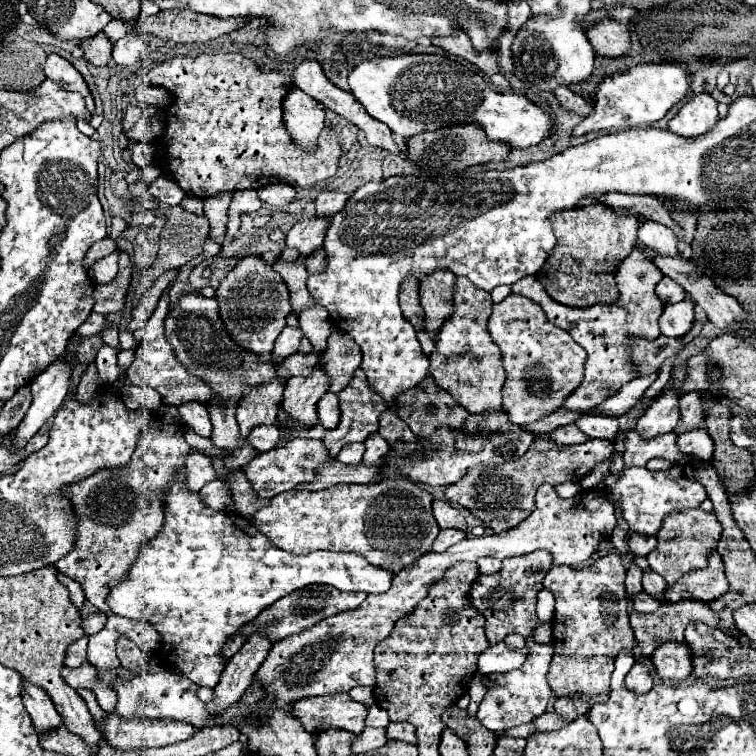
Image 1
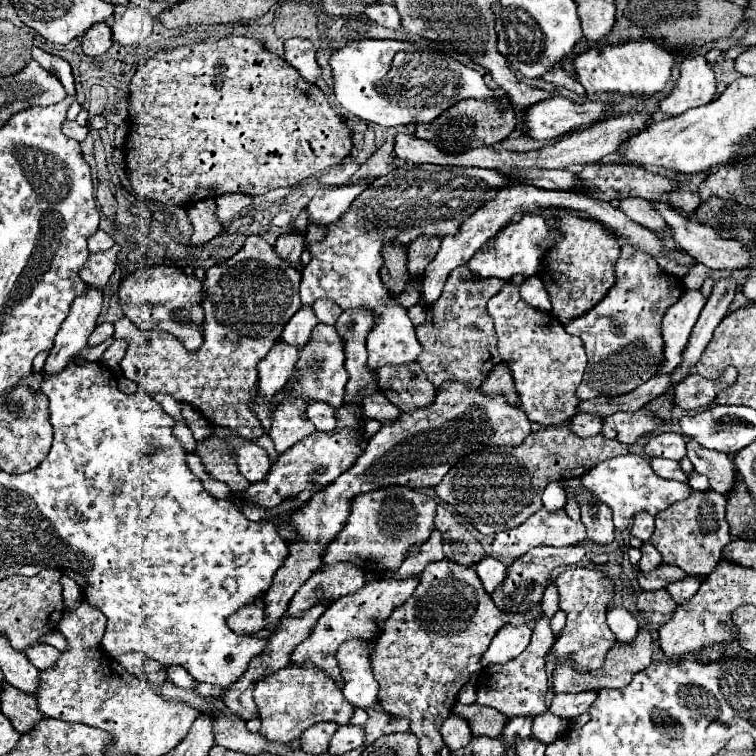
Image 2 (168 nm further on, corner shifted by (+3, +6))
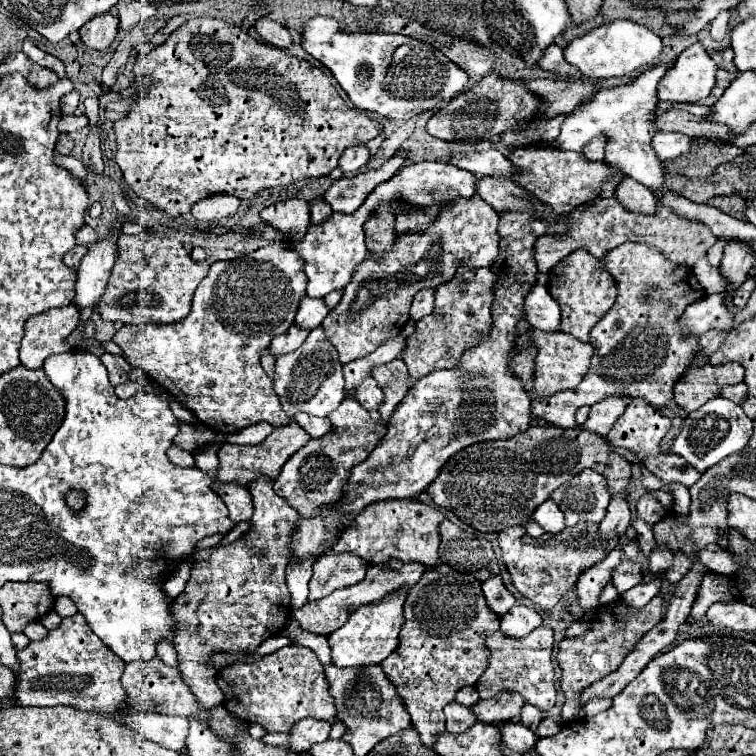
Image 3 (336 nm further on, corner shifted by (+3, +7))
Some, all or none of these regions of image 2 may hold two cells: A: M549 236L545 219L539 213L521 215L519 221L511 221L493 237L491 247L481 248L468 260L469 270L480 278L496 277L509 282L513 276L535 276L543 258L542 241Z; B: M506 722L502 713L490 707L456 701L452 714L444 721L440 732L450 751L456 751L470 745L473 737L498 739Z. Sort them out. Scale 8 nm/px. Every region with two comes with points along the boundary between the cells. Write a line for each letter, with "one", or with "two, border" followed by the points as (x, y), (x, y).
A: one
B: two, border (453, 712), (465, 721), (472, 737)

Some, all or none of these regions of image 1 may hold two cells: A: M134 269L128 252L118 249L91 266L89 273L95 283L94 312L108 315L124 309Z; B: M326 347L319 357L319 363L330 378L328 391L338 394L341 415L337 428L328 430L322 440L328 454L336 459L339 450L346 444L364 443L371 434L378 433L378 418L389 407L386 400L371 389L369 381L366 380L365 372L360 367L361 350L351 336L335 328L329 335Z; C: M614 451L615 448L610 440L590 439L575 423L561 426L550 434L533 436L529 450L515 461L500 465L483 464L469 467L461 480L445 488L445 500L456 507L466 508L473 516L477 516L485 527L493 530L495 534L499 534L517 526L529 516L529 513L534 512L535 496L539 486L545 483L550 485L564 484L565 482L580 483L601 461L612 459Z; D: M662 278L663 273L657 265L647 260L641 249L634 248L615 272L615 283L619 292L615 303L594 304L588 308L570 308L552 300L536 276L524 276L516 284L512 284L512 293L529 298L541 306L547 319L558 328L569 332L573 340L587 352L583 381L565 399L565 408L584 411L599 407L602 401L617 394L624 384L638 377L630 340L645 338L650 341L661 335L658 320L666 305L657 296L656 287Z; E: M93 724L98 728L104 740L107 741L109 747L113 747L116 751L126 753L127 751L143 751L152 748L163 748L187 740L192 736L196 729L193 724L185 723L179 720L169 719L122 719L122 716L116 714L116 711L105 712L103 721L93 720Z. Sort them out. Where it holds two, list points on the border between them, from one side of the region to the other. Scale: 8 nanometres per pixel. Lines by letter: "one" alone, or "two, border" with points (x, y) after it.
A: two, border (120, 251), (117, 256), (115, 276), (110, 281), (95, 285)
B: two, border (360, 367), (353, 373), (346, 386), (338, 395)
C: two, border (550, 434), (549, 436), (561, 446), (582, 443), (590, 439)
D: one
E: one

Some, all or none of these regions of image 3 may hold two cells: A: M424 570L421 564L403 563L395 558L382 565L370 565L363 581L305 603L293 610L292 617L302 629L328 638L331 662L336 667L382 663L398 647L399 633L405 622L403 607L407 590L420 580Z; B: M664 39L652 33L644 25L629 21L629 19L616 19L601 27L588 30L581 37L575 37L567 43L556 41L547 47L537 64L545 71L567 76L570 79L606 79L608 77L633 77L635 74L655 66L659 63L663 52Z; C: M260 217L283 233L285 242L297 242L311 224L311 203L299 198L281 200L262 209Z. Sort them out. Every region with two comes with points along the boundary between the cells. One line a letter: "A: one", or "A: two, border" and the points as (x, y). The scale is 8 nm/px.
A: two, border (406, 590), (402, 587), (396, 588), (377, 600), (354, 608), (347, 619), (326, 636)
B: two, border (563, 45), (563, 56), (578, 69), (582, 77)
C: one

